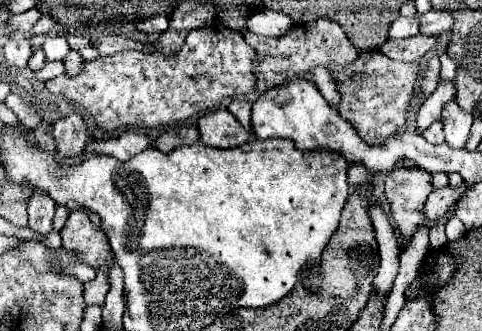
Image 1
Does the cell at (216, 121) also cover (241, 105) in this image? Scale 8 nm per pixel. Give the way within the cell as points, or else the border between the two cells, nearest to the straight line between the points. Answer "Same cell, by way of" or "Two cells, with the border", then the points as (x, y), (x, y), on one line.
Two cells, with the border (225, 105), (227, 109), (240, 121), (240, 124), (243, 124), (244, 128), (247, 128), (249, 131), (251, 131)

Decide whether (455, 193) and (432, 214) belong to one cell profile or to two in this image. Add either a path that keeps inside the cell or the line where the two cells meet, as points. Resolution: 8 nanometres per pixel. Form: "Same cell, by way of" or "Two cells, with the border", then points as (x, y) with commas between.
Same cell, by way of (442, 204)

